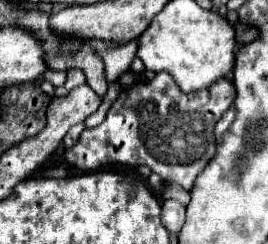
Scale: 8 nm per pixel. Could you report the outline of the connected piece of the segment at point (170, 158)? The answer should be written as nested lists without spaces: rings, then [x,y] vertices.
[[[157,72],[149,82],[123,86],[107,118],[95,128],[85,128],[79,142],[65,150],[65,158],[79,170],[97,170],[107,164],[149,166],[165,182],[191,190],[199,172],[215,156],[213,128],[233,100],[235,86],[231,80],[221,78],[205,90],[185,94],[169,72]]]

